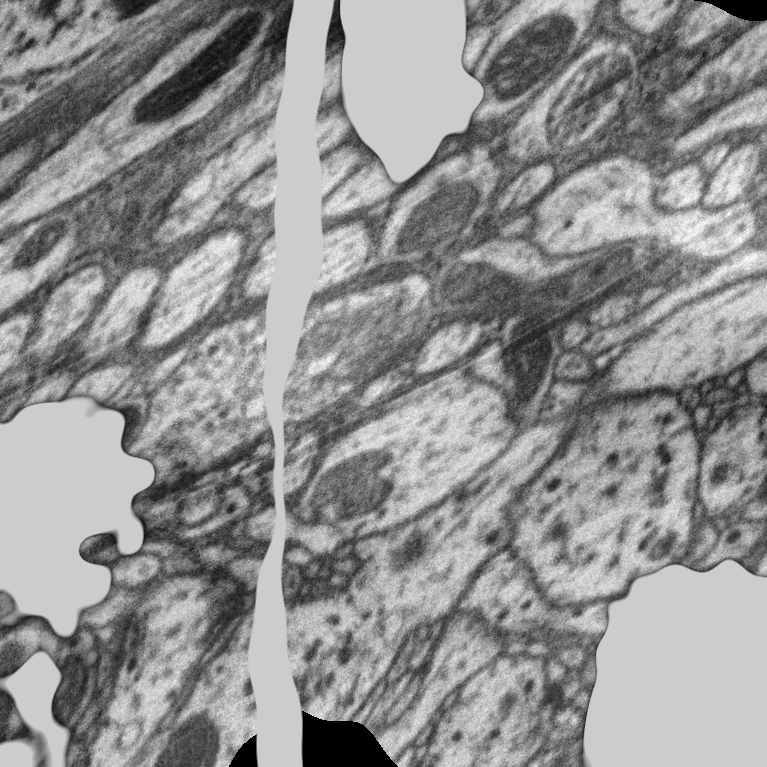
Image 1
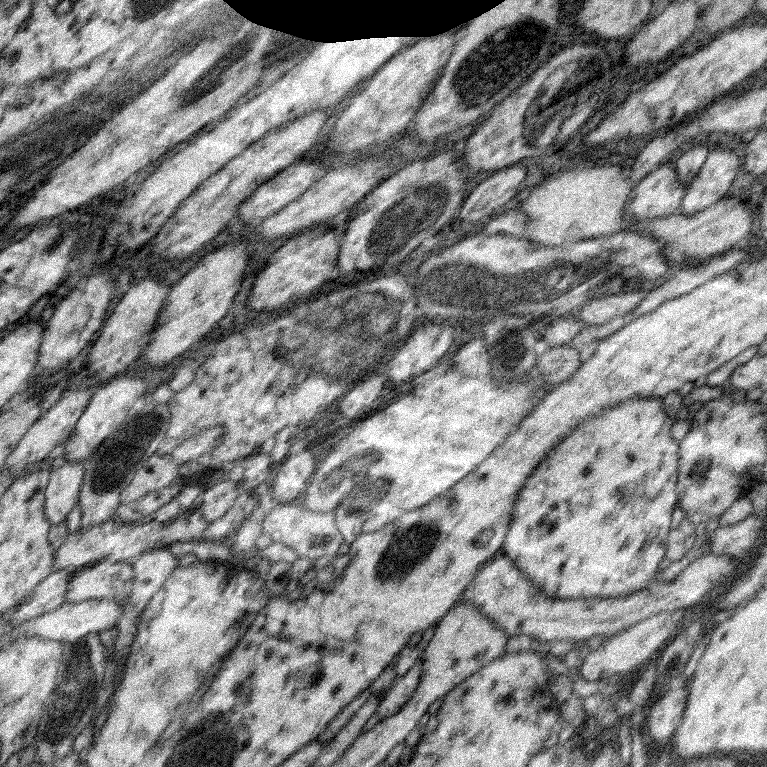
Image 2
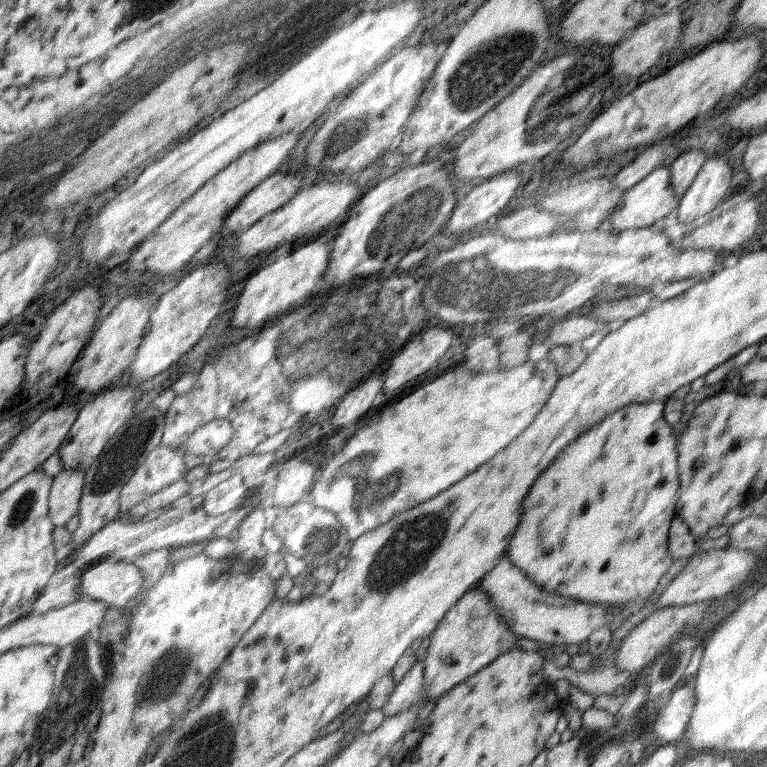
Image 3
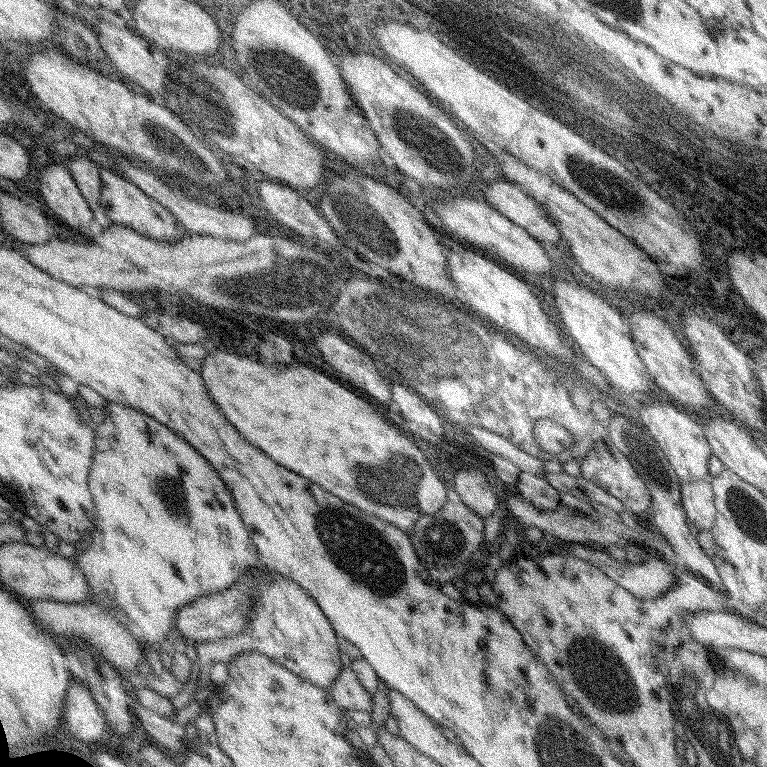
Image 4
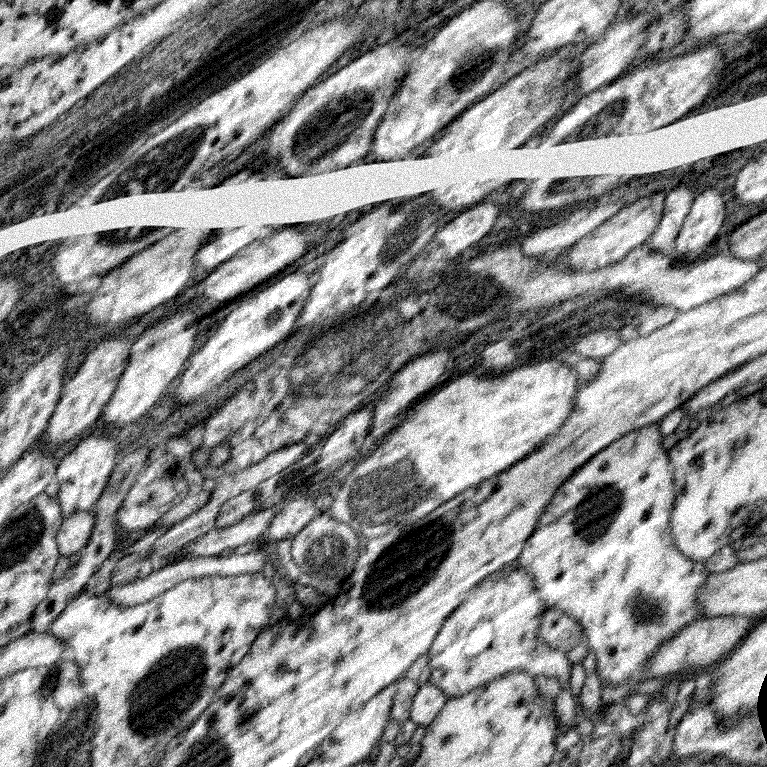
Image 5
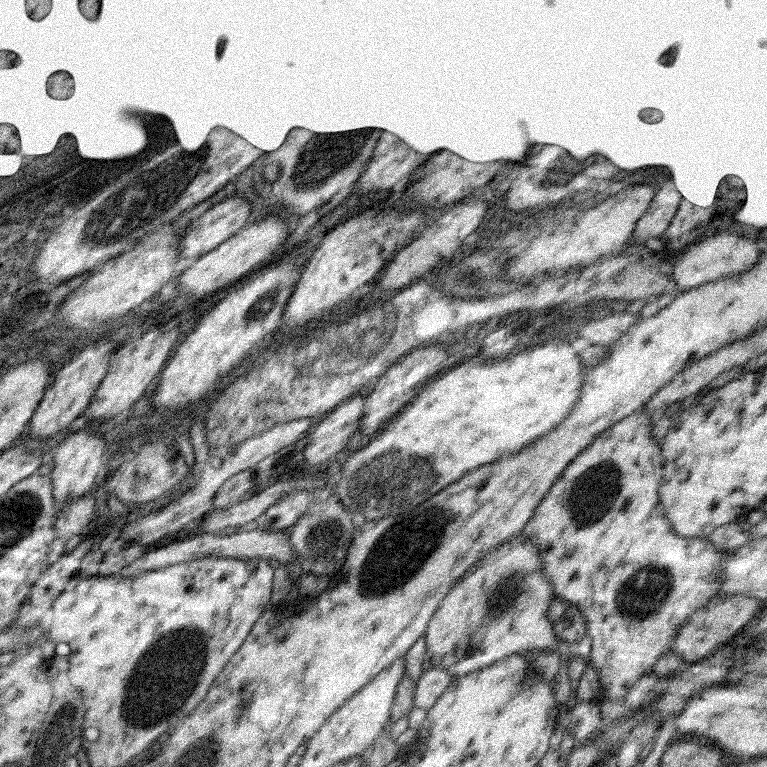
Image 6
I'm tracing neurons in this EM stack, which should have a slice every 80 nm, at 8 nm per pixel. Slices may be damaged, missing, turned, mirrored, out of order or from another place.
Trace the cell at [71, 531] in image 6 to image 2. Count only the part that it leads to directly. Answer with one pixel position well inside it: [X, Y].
[62, 494]

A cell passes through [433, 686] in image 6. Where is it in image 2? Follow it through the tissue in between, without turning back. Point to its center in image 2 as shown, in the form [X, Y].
[405, 687]

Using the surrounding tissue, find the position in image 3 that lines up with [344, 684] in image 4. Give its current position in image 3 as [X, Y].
[422, 684]

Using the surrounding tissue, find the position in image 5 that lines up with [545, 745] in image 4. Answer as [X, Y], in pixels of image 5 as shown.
[223, 757]

